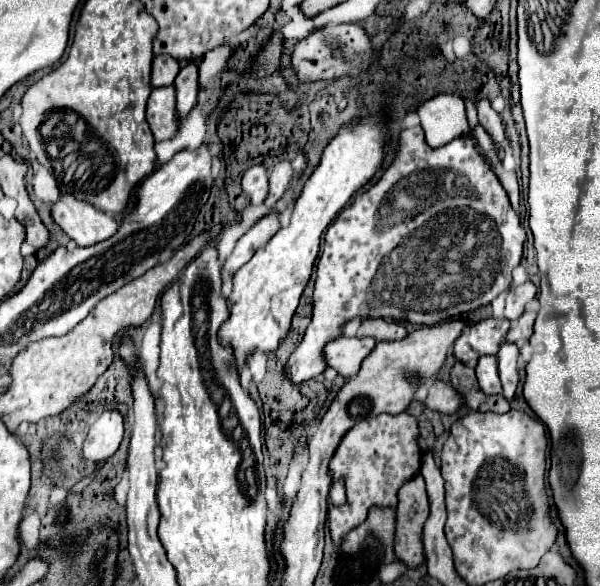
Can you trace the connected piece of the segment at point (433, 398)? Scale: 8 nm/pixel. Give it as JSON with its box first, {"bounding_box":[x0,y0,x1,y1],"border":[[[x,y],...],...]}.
{"bounding_box":[425,381,463,413],"border":[[[433,381],[425,403],[427,403],[427,407],[431,407],[439,413],[455,413],[457,407],[463,405],[463,399],[455,393],[455,389],[449,383]]]}

